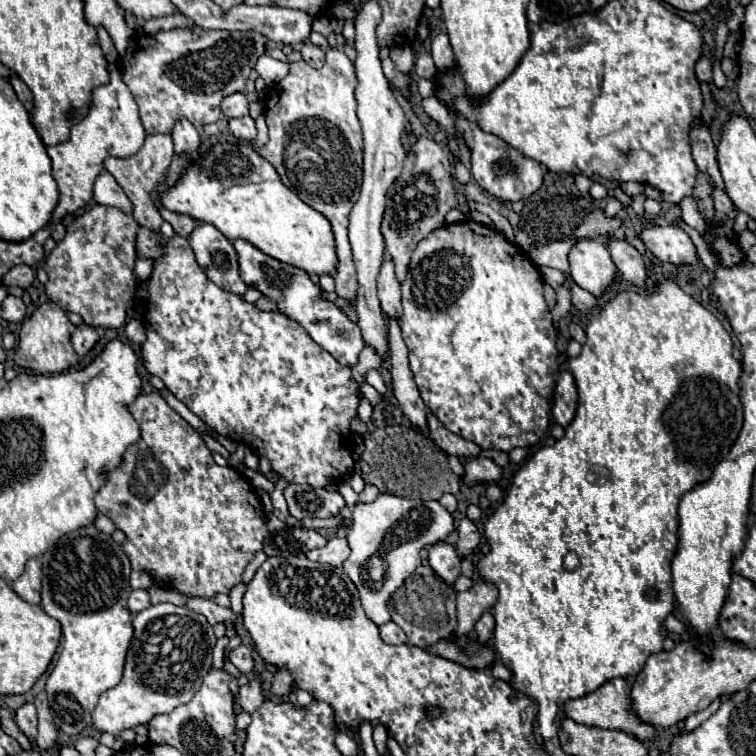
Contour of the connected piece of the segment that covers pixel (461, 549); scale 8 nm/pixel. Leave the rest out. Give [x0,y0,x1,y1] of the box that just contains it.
[456,517,480,557]

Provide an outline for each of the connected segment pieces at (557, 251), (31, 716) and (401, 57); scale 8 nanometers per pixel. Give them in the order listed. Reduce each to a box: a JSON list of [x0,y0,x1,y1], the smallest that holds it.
[[528,241,572,273],[16,703,36,739],[392,45,414,73]]

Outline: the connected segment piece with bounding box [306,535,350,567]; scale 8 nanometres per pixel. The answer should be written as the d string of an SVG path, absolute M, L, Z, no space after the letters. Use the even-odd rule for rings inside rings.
M330 537L326 546L322 549L314 549L310 553L306 553L306 556L310 561L318 561L318 563L326 565L334 565L334 567L340 567L350 555L350 547L348 547L348 541L344 537Z

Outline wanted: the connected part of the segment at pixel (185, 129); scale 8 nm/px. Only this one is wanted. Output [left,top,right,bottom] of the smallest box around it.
[172,119,200,155]

